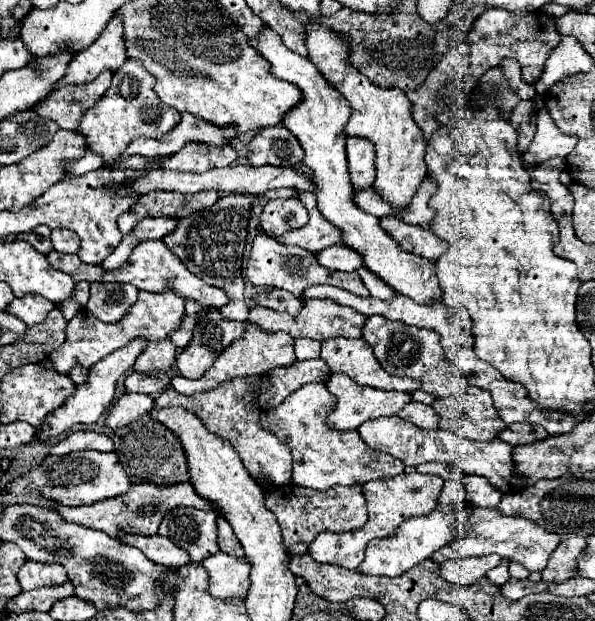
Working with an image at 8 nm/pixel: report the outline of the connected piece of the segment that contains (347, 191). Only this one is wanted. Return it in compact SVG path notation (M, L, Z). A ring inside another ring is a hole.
M264 28L260 32L258 42L256 42L256 50L270 62L274 76L296 84L306 96L306 100L302 100L302 104L298 104L298 108L294 108L294 112L290 112L290 116L286 116L284 126L298 138L302 150L306 152L304 164L312 172L310 178L316 188L316 192L314 192L316 202L318 202L316 206L330 224L334 224L336 228L342 230L342 244L346 244L348 248L358 252L364 260L364 266L372 274L382 278L396 292L402 292L404 296L412 298L418 304L428 304L430 300L442 302L444 292L438 284L438 278L434 272L434 262L430 262L422 256L402 252L398 248L398 244L394 244L394 240L390 240L390 236L386 236L386 232L382 232L382 228L378 228L378 218L362 212L354 202L354 188L350 184L348 166L346 166L346 136L344 136L344 126L350 118L348 102L342 98L342 94L332 90L322 80L322 74L314 68L310 58L290 52L282 44L280 36L276 32L272 32L270 28Z

